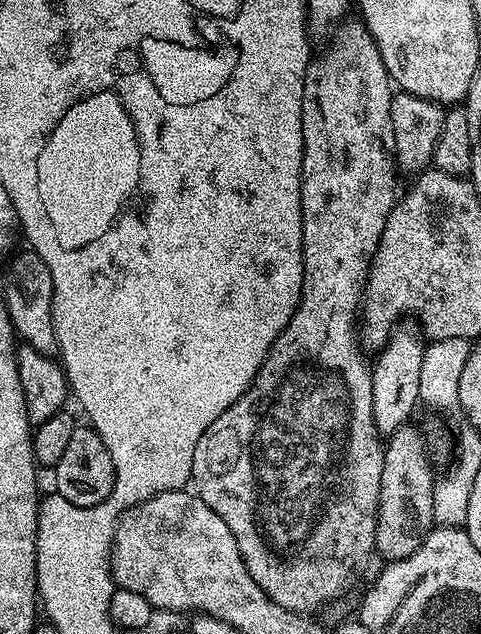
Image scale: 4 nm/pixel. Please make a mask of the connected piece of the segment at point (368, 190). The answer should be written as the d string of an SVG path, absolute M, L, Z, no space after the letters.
M347 18L338 27L334 29L329 37L326 49L322 53L315 55L310 63L306 65L306 77L304 78L304 98L302 99L302 189L300 190L300 206L302 207L302 293L298 299L298 309L292 314L292 318L288 322L288 326L284 326L284 330L276 338L276 342L270 347L270 352L264 358L264 362L259 366L258 372L254 375L253 382L250 383L246 393L235 402L232 406L228 406L228 410L224 410L224 414L217 416L215 420L208 426L208 430L204 430L204 434L200 434L200 438L196 442L196 450L192 454L192 470L190 471L190 480L192 488L196 495L206 503L212 510L216 510L216 514L220 514L220 518L224 518L224 522L228 526L228 530L232 530L232 538L236 538L236 546L240 546L240 558L244 558L244 566L248 566L248 574L252 574L253 581L256 586L260 586L260 590L280 606L287 608L289 612L299 614L314 614L314 611L321 606L325 600L330 600L342 588L342 580L346 580L353 574L354 568L358 568L365 562L374 552L374 531L376 530L376 514L378 513L378 494L380 492L380 470L384 470L384 447L383 441L378 435L378 431L374 429L374 419L372 418L372 374L370 373L372 364L364 355L364 349L359 341L356 331L356 321L360 316L360 305L362 303L362 288L366 284L366 275L370 269L370 260L374 256L374 250L380 240L380 234L384 230L386 220L390 216L390 211L396 203L396 192L394 196L394 172L396 173L396 161L394 158L394 131L392 130L392 118L390 111L392 110L392 98L396 94L392 87L390 79L390 71L384 66L384 58L380 58L380 50L376 46L376 42L372 38L372 34L367 30L366 25L358 18Z

